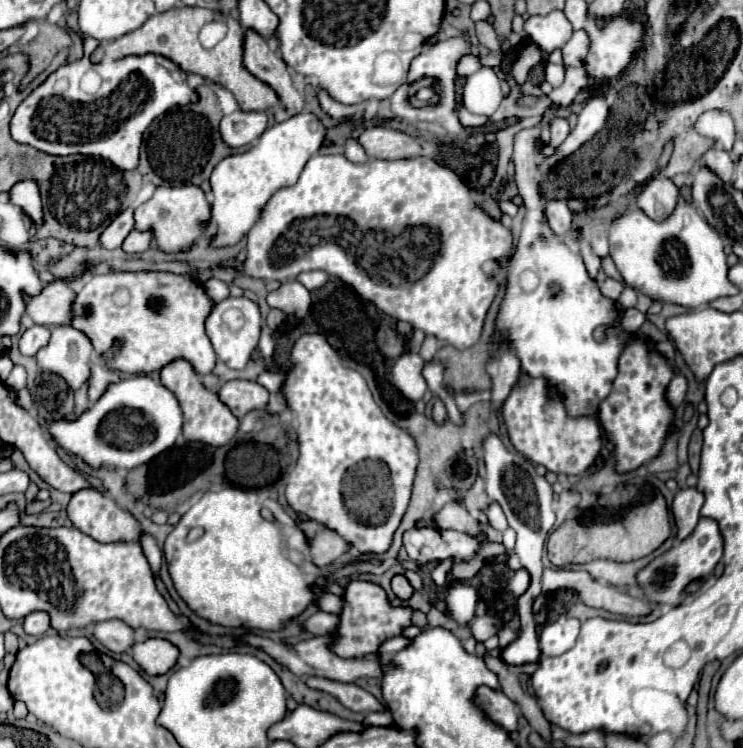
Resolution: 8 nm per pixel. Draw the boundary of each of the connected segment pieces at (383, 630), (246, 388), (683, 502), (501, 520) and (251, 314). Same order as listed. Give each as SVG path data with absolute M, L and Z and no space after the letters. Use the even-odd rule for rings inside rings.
M351 580L343 596L343 612L337 628L337 640L331 646L333 652L341 658L359 658L379 652L381 644L393 636L401 636L407 626L411 626L413 608L411 606L393 606L385 590L371 580Z
M231 380L221 386L219 398L223 404L231 408L231 412L237 418L243 418L253 410L265 408L269 400L269 392L261 384L251 380Z
M683 488L673 500L673 518L677 524L677 538L685 540L699 522L699 510L703 506L703 496L695 488Z
M497 502L489 506L489 510L487 510L487 518L489 518L489 524L491 524L493 528L497 528L497 530L501 530L501 532L507 528L505 514L503 514L503 510L501 510L501 506L499 506Z
M229 296L229 298L213 304L213 308L205 320L205 330L207 330L207 336L213 344L217 358L223 360L229 368L243 368L249 362L251 352L257 348L261 324L263 324L263 318L259 314L257 304L253 304L245 296L243 298L231 298ZM240 313L241 317L239 317Z

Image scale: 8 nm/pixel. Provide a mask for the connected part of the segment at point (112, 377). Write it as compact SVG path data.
M91 364L91 376L87 380L89 382L89 390L87 390L89 402L95 402L103 394L103 390L107 388L107 384L117 382L117 380L119 380L117 372L107 370L107 368L99 366L99 364Z

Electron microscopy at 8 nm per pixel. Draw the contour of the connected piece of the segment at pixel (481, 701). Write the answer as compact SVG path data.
M481 686L477 690L477 696L475 696L475 702L485 710L485 714L495 722L499 724L503 730L507 732L513 732L517 730L517 708L515 708L515 702L511 702L503 692L495 692L487 686Z

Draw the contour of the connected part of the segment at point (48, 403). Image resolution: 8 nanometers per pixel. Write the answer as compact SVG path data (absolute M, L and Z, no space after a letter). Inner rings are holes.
M41 372L41 376L35 378L31 396L37 414L43 414L47 420L73 414L75 392L69 388L69 384L65 384L65 380L61 380L61 376L53 376L51 372Z

